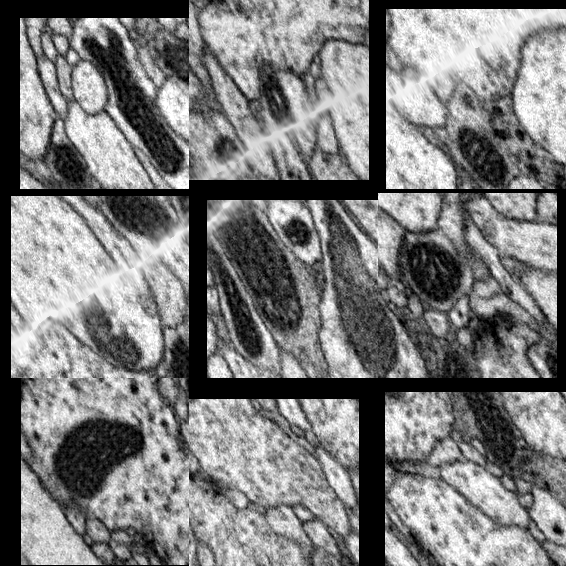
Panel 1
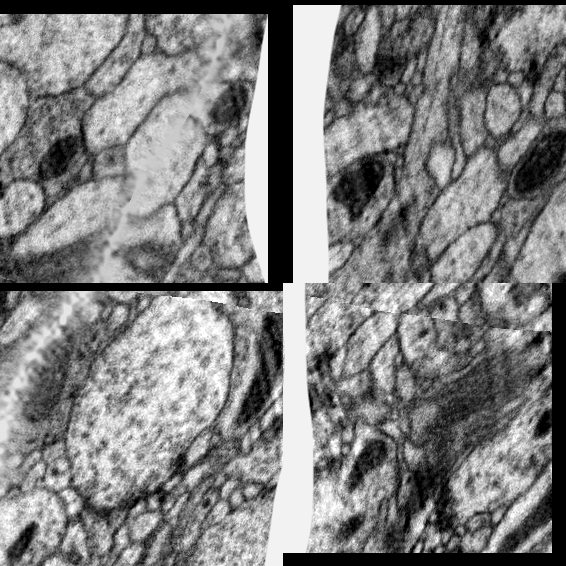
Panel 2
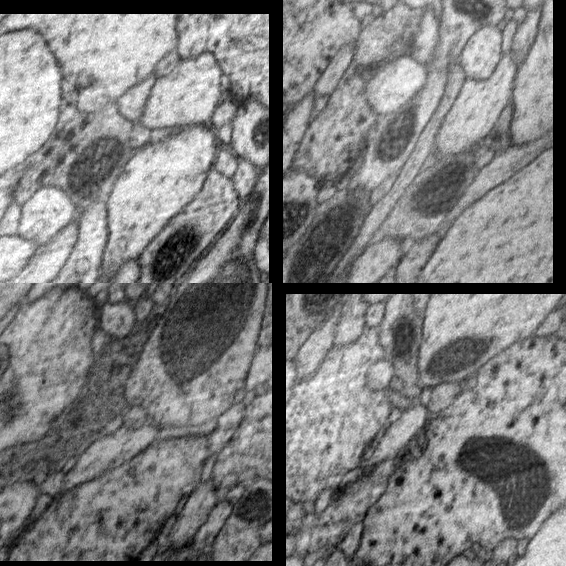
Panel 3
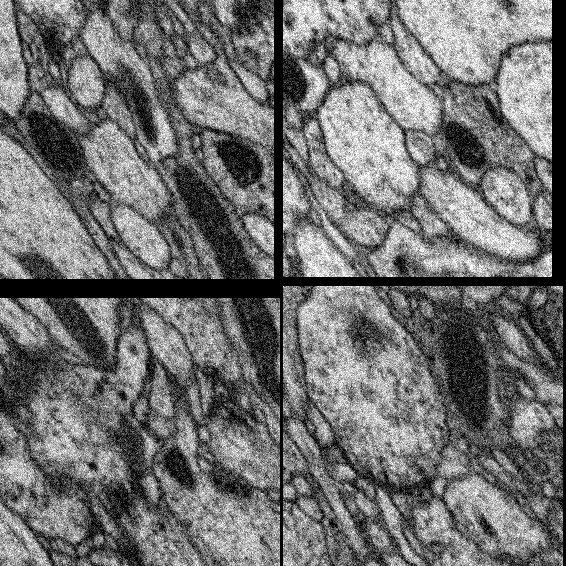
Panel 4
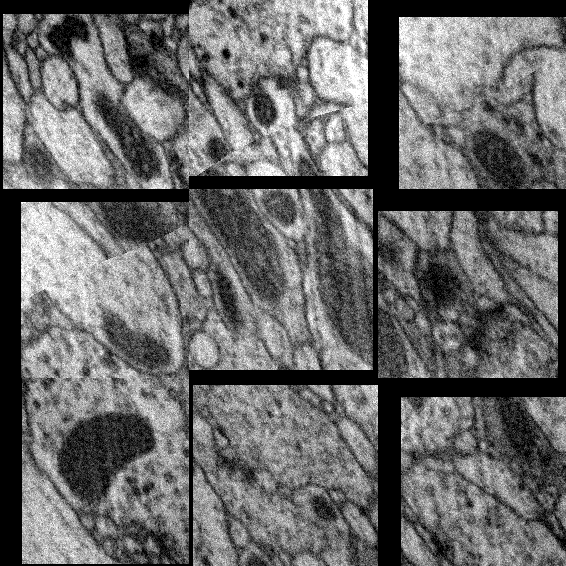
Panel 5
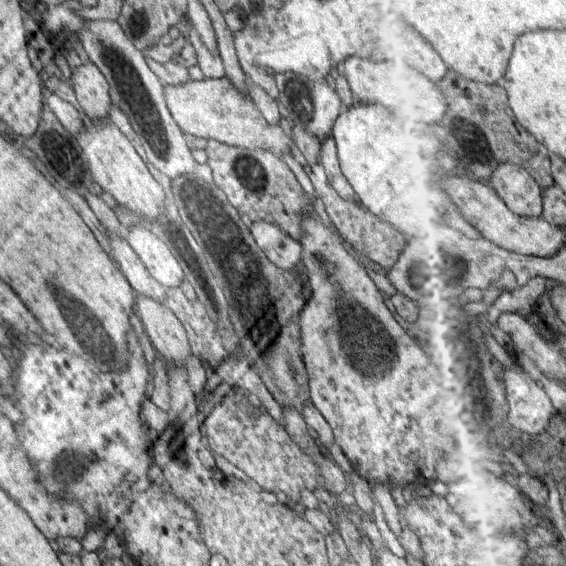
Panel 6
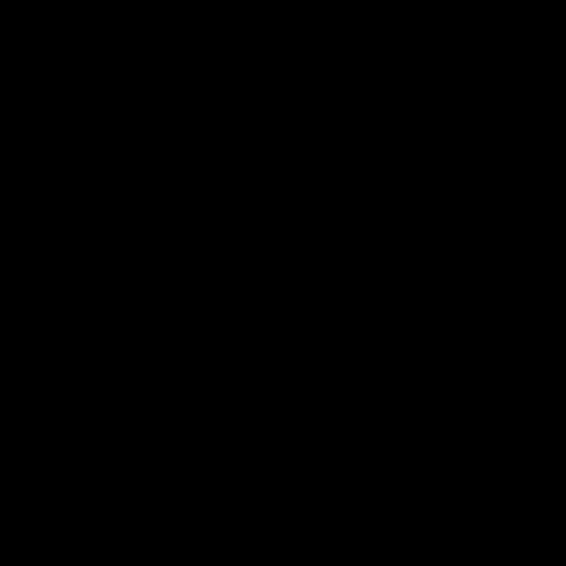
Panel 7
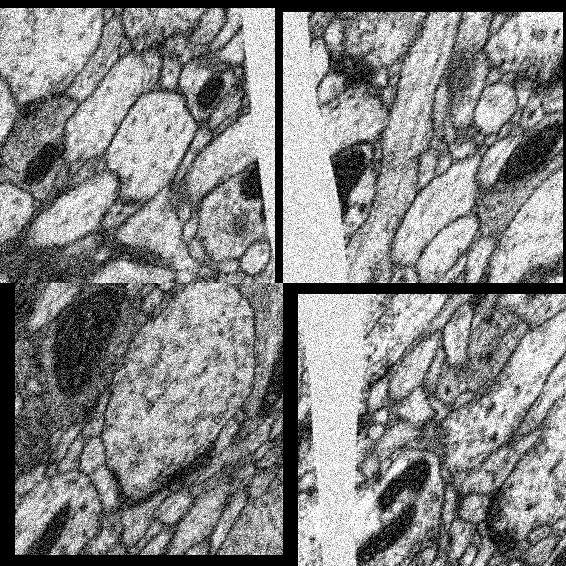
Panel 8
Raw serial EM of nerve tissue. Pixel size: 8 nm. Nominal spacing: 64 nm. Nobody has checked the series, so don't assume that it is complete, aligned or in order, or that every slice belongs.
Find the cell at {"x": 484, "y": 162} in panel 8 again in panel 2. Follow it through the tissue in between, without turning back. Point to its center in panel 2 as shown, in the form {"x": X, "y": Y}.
{"x": 518, "y": 143}

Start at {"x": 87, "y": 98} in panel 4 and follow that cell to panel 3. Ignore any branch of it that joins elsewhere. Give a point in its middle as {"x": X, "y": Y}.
{"x": 481, "y": 52}

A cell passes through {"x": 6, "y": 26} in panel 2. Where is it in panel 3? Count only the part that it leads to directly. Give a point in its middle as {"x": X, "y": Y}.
{"x": 108, "y": 20}

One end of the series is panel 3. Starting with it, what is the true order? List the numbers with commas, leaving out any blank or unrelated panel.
3, 5, 1, 6, 4, 2, 8

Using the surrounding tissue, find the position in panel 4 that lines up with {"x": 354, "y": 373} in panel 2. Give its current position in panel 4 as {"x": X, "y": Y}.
{"x": 191, "y": 394}

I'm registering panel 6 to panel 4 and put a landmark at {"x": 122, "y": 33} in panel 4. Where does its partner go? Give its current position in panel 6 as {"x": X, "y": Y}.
{"x": 134, "y": 48}

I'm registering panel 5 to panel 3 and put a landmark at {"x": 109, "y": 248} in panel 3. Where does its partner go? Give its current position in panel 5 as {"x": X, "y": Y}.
{"x": 450, "y": 247}

